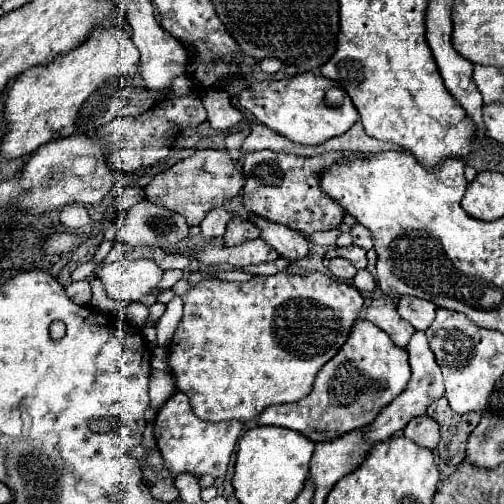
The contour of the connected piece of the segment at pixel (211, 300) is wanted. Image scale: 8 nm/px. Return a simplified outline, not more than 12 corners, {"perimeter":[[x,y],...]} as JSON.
{"perimeter":[[319,271],[185,293],[177,389],[205,421],[301,401],[363,295]]}

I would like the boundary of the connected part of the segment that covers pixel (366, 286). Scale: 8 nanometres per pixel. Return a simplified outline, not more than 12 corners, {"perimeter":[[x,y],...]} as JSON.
{"perimeter":[[367,269],[355,275],[353,285],[363,293],[373,293],[377,281]]}

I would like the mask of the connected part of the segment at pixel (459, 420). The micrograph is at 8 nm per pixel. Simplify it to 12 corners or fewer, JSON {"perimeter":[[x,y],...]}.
{"perimeter":[[447,399],[429,405],[441,427],[437,467],[443,477],[465,459],[483,413],[453,413]]}

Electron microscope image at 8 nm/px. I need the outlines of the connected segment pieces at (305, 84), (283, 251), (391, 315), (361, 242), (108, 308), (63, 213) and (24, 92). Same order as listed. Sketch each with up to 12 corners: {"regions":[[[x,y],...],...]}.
{"regions":[[[323,75],[245,87],[239,105],[299,145],[349,131],[359,113]],[[251,215],[261,239],[285,259],[309,253],[309,241],[285,225]],[[373,299],[363,317],[391,337],[397,347],[407,347],[415,333],[399,317],[395,301]],[[363,225],[351,229],[353,243],[367,249],[373,247],[371,233]],[[93,281],[91,307],[113,313],[129,303],[115,301],[105,293],[101,281]],[[67,205],[59,213],[61,224],[77,230],[91,222],[83,207]],[[113,23],[23,71],[3,155],[143,113],[139,49]]]}

